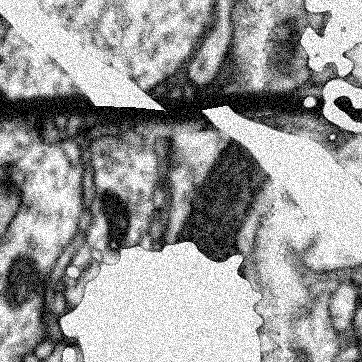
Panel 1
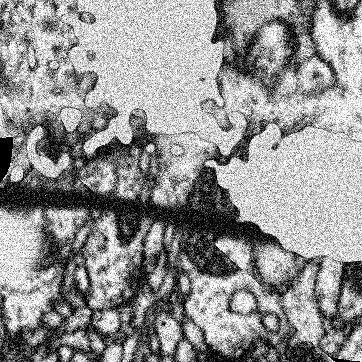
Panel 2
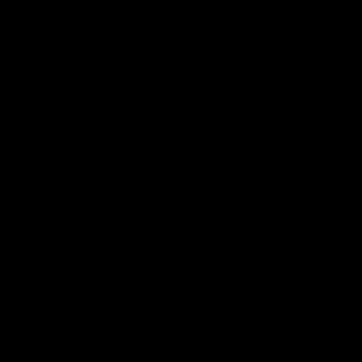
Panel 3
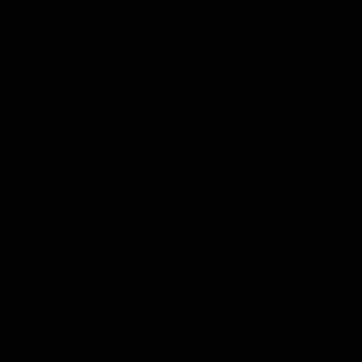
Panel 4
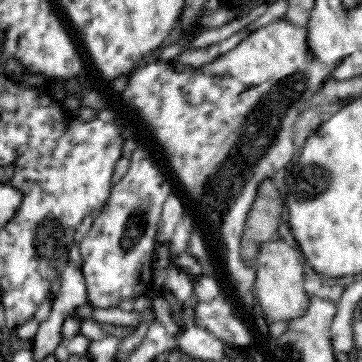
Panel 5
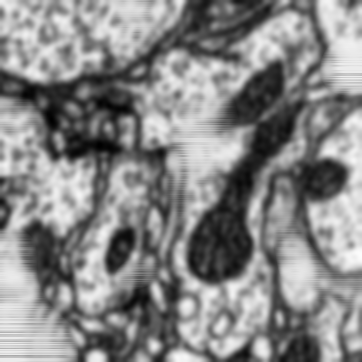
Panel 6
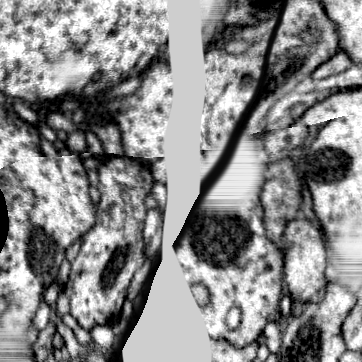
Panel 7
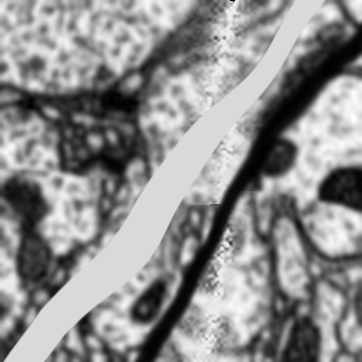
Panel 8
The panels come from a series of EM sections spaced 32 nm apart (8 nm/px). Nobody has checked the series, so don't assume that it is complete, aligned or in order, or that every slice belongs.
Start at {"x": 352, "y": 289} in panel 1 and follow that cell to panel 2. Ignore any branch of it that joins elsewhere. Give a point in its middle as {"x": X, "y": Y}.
{"x": 329, "y": 282}

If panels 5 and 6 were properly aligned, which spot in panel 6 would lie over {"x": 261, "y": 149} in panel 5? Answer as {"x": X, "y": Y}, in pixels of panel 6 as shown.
{"x": 275, "y": 147}

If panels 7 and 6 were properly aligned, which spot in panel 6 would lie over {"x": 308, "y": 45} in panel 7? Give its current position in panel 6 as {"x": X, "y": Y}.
{"x": 298, "y": 52}

